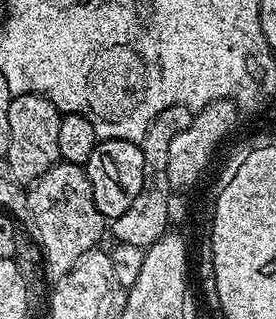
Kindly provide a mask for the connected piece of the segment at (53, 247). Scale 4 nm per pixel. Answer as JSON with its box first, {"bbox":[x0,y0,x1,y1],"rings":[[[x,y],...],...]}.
{"bbox":[26,161,108,283],"rings":[[[58,161],[33,182],[26,190],[26,213],[29,221],[34,221],[32,230],[42,249],[44,274],[50,277],[51,283],[68,276],[74,265],[101,243],[98,241],[102,233],[108,230],[108,220],[96,208],[85,169],[71,162]]]}

